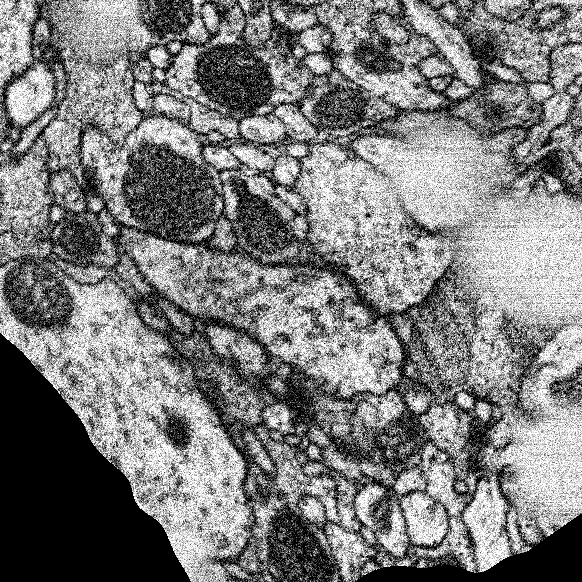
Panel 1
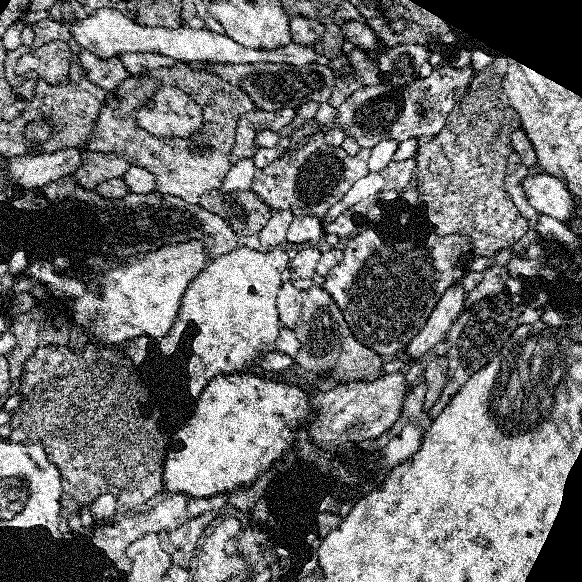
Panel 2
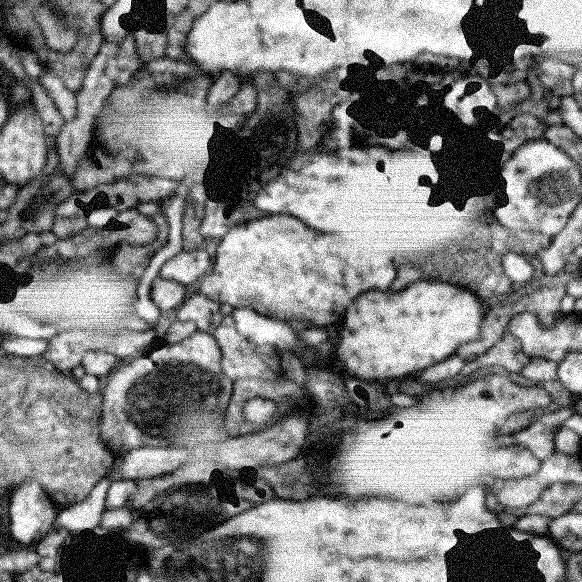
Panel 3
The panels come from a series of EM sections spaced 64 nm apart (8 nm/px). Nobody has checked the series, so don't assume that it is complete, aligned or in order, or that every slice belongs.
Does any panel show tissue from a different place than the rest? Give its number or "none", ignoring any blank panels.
none

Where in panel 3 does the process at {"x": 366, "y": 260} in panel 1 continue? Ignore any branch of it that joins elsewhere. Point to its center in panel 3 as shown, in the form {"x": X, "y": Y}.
{"x": 276, "y": 266}

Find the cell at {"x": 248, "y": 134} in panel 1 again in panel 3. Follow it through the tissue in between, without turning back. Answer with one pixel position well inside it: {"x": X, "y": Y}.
{"x": 167, "y": 294}

